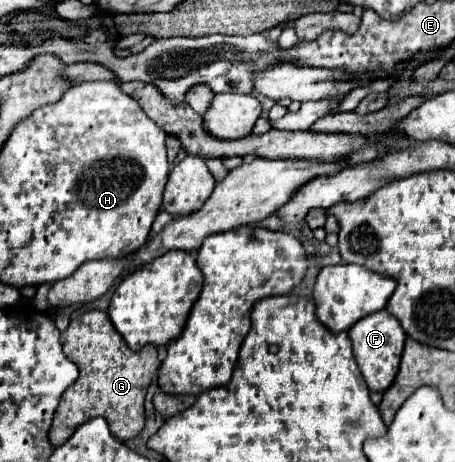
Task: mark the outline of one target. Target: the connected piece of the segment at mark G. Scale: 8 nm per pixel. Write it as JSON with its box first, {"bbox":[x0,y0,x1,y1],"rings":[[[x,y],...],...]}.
{"bbox":[49,310,159,446],"rings":[[[89,310],[83,316],[69,322],[69,330],[63,332],[63,352],[77,364],[79,378],[61,396],[59,408],[49,430],[53,446],[65,444],[73,432],[91,418],[103,416],[111,434],[125,442],[135,438],[145,426],[145,394],[159,370],[159,358],[155,346],[145,346],[141,352],[133,352],[111,324],[109,316],[99,310]]]}

